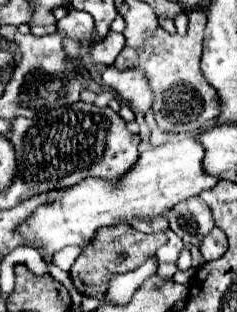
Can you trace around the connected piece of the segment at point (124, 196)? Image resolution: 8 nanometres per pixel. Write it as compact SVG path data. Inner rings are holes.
M199 134L179 136L163 146L145 150L139 156L139 162L115 186L107 180L87 178L81 184L67 188L59 200L39 206L35 214L19 224L17 232L23 236L27 246L45 252L47 262L51 262L51 256L65 246L87 246L97 228L127 224L135 216L159 216L165 210L171 210L177 202L199 196L203 190L211 190L219 182L219 176L207 176L207 172L203 172L205 152L203 144L199 144L195 136Z

